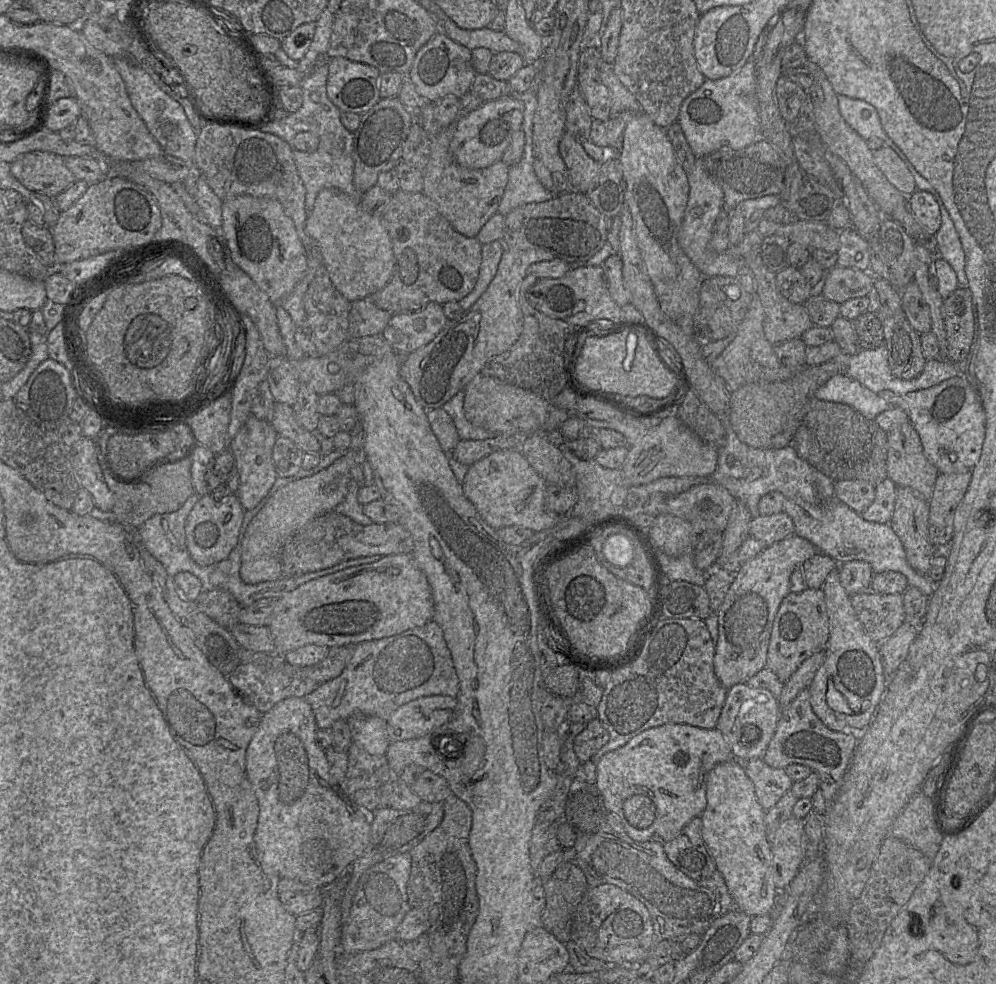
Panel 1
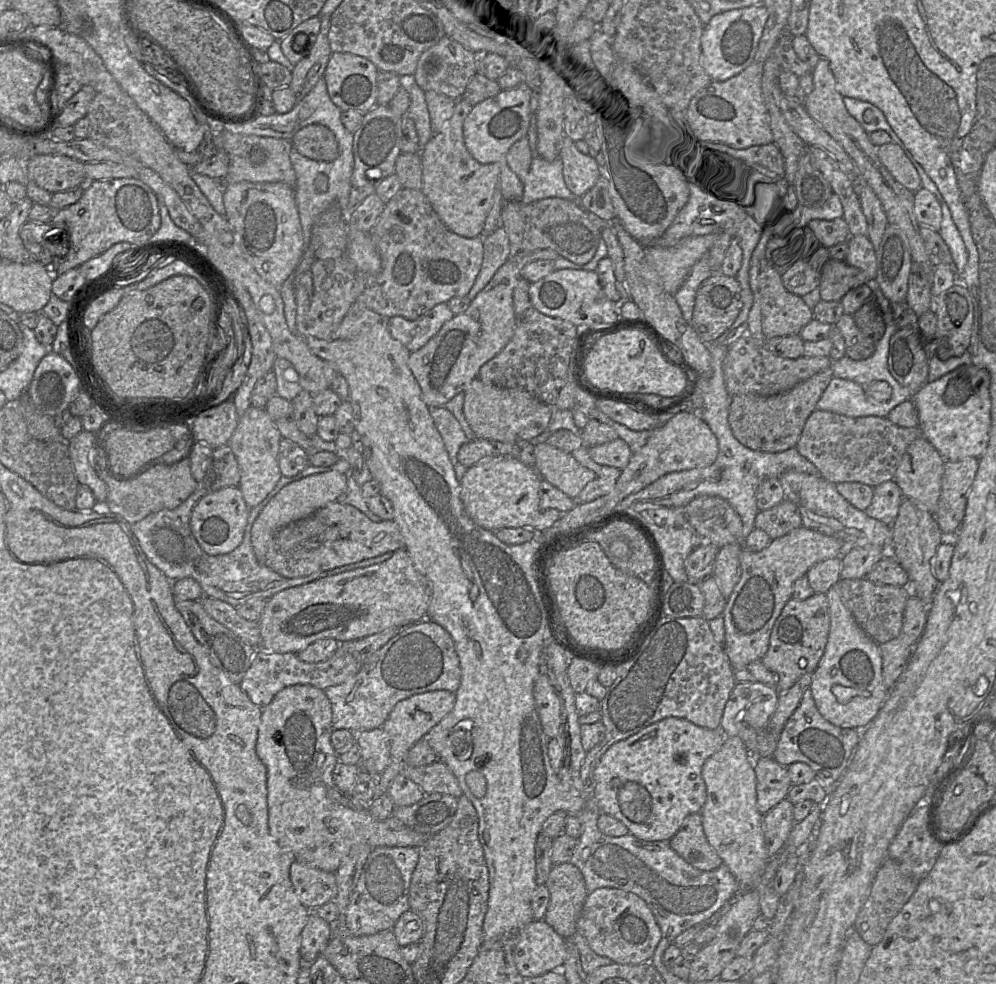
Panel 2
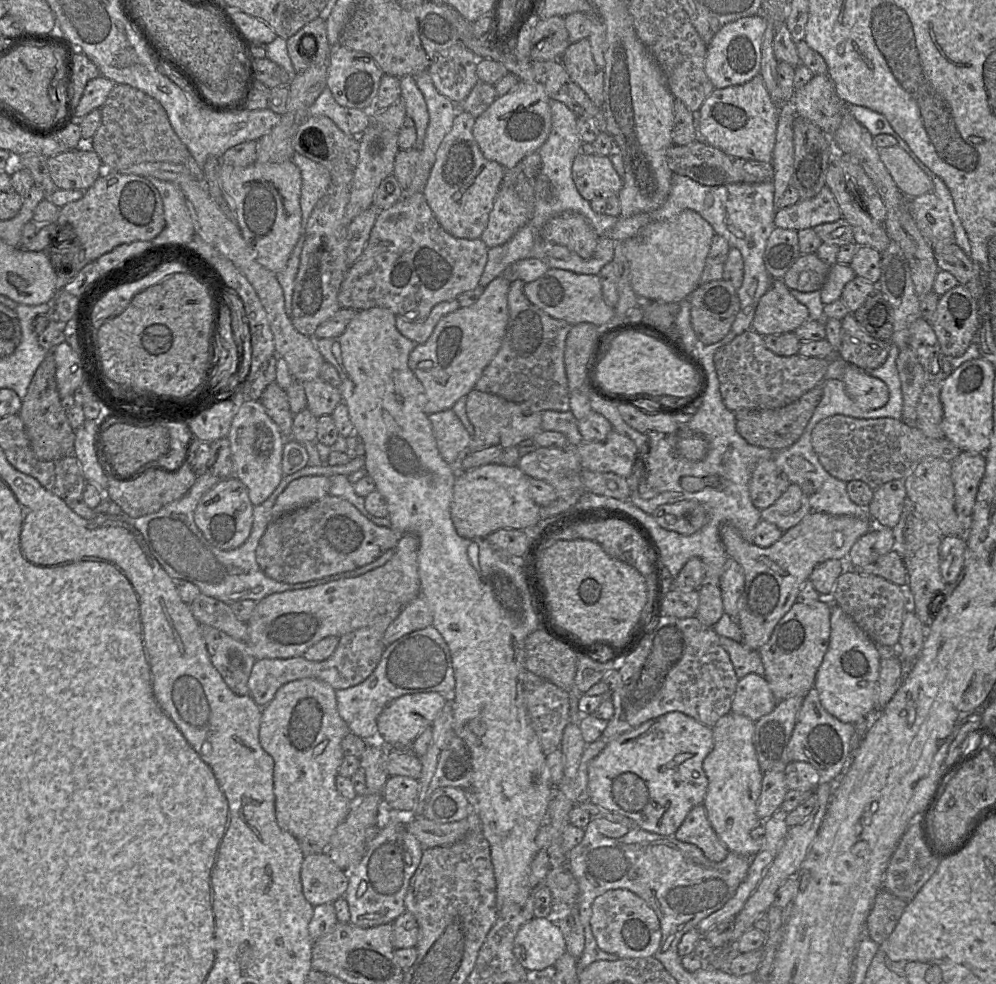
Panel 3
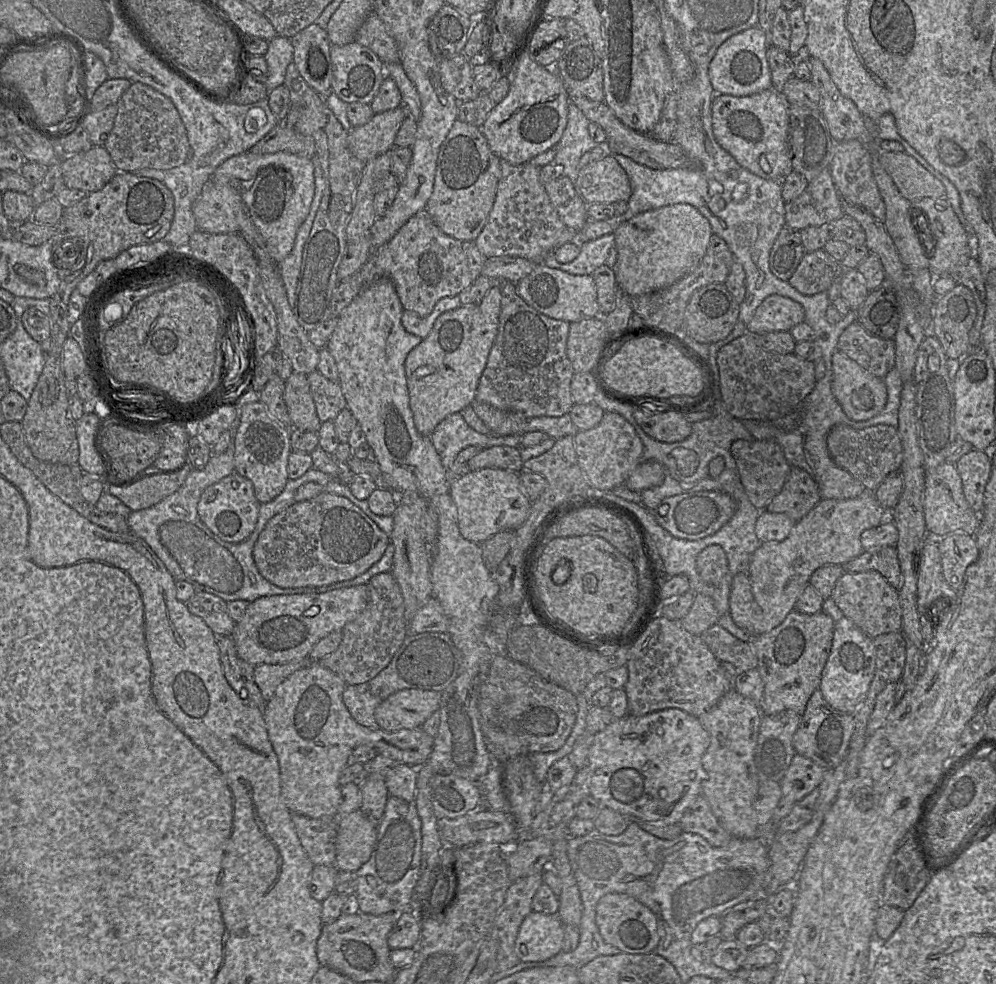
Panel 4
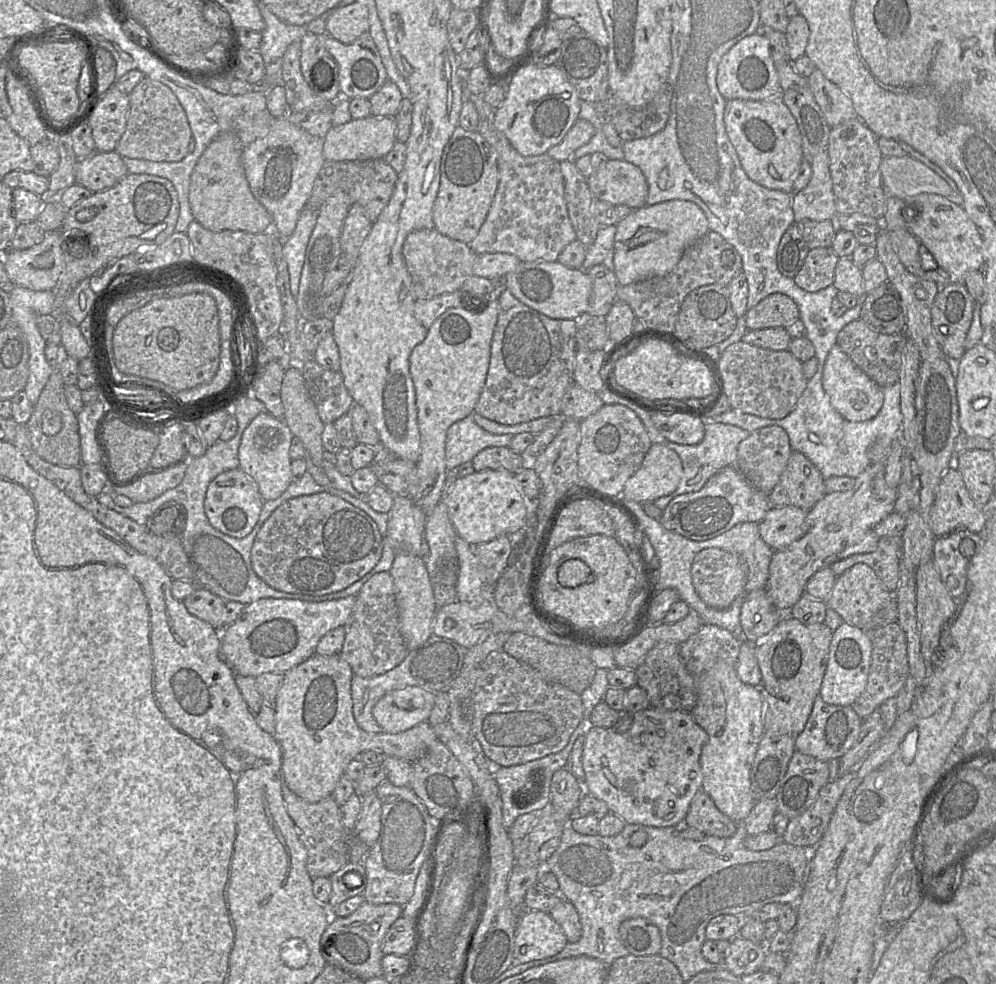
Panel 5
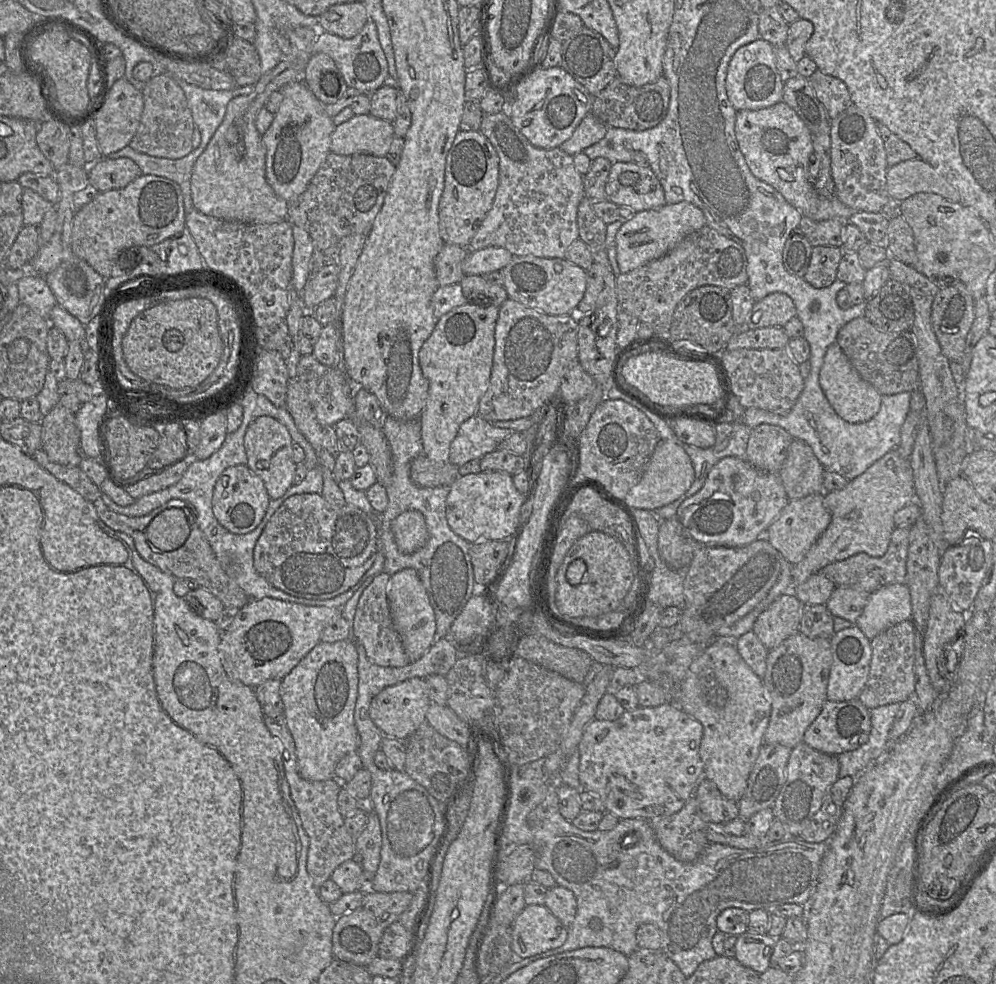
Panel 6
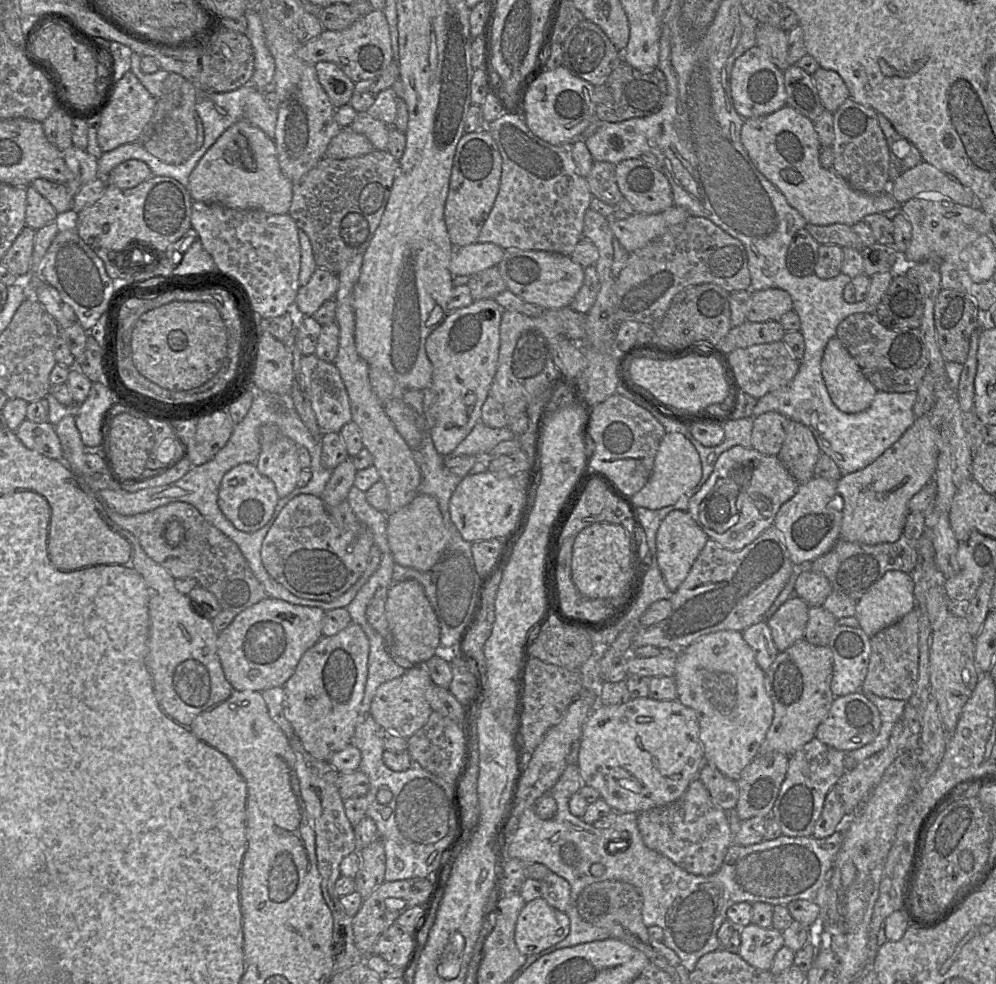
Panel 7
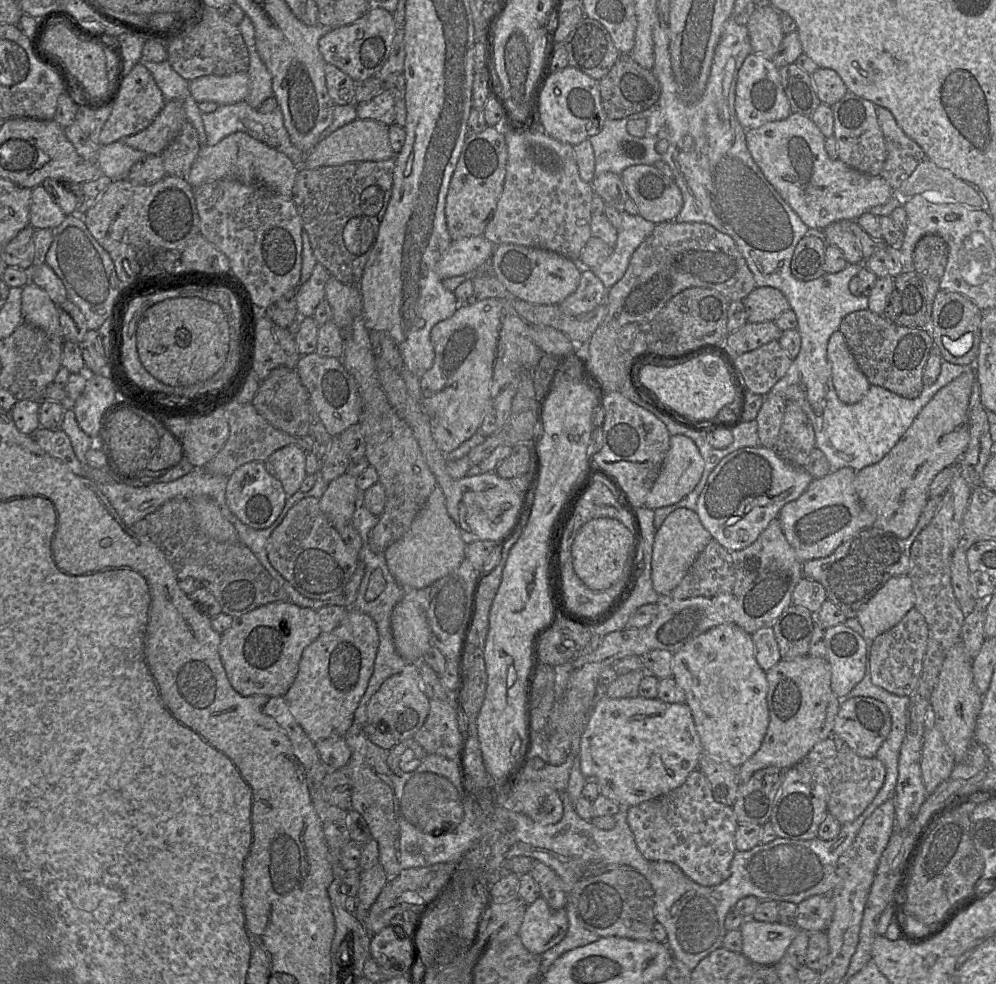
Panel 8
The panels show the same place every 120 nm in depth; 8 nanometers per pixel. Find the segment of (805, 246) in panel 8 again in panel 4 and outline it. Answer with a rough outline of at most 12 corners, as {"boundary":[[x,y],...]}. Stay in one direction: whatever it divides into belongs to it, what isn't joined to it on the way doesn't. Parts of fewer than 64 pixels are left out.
{"boundary":[[785,225],[770,251],[771,272],[788,281],[804,254]]}

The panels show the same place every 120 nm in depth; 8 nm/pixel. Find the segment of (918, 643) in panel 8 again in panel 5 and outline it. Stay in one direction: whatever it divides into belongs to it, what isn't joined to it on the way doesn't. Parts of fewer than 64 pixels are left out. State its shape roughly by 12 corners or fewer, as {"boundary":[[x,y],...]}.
{"boundary":[[898,622],[868,631],[872,660],[852,705],[865,719],[896,697],[909,674]]}

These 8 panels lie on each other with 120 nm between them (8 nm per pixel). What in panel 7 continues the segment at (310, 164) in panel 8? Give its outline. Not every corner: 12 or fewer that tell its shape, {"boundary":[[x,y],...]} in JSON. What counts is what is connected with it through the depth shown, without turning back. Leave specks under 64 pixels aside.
{"boundary":[[343,127],[325,157],[353,158],[374,150],[366,136]]}

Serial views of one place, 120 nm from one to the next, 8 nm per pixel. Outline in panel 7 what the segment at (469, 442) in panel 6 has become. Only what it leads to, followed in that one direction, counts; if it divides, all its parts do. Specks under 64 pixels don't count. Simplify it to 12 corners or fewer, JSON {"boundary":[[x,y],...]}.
{"boundary":[[479,421],[450,456],[489,457],[516,436]]}

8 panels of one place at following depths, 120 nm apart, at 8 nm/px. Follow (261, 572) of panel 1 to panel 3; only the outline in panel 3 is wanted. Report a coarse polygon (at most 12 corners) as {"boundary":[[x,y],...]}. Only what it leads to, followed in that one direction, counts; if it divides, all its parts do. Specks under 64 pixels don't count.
{"boundary":[[330,477],[292,481],[275,501],[273,520],[321,499]]}

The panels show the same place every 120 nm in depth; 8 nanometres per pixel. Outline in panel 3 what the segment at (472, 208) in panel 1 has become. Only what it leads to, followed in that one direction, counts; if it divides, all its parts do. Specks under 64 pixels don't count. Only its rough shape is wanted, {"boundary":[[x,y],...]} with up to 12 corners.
{"boundary":[[458,111],[423,191],[442,228],[480,238],[506,170]]}

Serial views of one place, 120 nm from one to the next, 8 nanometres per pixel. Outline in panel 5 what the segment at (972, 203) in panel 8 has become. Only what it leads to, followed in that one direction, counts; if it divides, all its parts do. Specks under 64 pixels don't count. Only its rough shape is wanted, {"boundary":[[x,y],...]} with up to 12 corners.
{"boundary":[[909,155],[883,156],[882,184],[906,199],[935,193],[951,200],[949,184]]}

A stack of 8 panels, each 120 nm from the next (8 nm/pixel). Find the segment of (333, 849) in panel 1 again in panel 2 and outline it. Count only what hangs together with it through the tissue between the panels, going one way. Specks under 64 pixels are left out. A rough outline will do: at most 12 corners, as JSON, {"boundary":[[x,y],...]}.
{"boundary":[[324,690],[262,708],[269,832],[295,861],[336,872],[350,849],[419,847],[332,772]]}

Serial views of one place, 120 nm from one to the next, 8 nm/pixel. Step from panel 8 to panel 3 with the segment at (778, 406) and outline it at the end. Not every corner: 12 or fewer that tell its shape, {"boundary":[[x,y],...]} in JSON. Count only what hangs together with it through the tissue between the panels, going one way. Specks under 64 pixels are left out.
{"boundary":[[773,459],[759,461],[749,482],[752,503],[771,506],[786,491]]}

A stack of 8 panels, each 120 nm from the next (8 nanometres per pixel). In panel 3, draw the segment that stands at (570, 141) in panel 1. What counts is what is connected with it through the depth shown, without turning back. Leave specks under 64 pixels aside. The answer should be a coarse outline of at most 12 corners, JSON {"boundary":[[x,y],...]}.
{"boundary":[[580,152],[572,178],[581,196],[618,194],[623,180],[609,156]]}

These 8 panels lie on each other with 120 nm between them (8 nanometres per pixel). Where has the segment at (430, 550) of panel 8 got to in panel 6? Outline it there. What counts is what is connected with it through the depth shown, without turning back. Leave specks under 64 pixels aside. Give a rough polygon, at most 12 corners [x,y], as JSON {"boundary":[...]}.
{"boundary":[[417,510],[392,523],[399,550],[420,550],[428,540],[425,517]]}

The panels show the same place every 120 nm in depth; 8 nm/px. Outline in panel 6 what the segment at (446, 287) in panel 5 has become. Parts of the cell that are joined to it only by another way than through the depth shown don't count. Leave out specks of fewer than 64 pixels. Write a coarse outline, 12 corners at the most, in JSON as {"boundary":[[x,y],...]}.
{"boundary":[[444,244],[434,260],[440,286],[460,283],[468,248]]}

